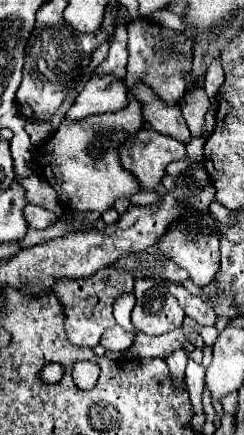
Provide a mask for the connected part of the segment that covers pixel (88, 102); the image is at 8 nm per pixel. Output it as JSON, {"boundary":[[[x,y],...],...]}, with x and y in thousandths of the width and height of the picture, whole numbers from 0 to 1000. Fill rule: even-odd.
{"boundary":[[[377,175],[344,207],[320,216],[287,253],[270,257],[279,276],[336,276],[377,262],[418,257],[484,257],[525,244],[516,198],[475,189],[467,179],[402,179]]]}

